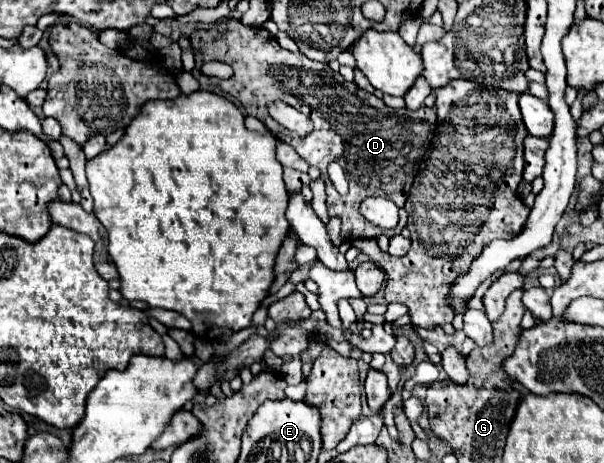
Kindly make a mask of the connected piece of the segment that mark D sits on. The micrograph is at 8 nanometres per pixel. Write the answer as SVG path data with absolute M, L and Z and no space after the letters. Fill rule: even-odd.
M235 18L223 20L209 30L195 30L191 34L191 44L195 48L193 74L199 80L207 80L207 76L201 72L205 62L225 62L233 68L233 76L229 80L213 78L213 84L233 94L241 104L267 106L269 102L285 102L311 118L315 126L313 132L307 136L297 136L283 132L283 128L277 126L277 122L269 116L267 108L245 108L245 114L259 118L275 138L291 144L309 166L319 168L327 190L327 210L331 218L337 216L343 222L343 240L377 238L379 234L385 234L383 228L373 226L359 214L359 204L367 196L381 196L397 202L397 206L403 208L419 164L433 140L433 108L389 108L383 100L357 88L355 82L343 80L343 76L331 70L327 64L307 60L303 54L287 52L265 28L245 26ZM221 28L227 28L225 34L221 34ZM329 162L339 162L345 170L349 194L339 196L335 192L327 176Z

